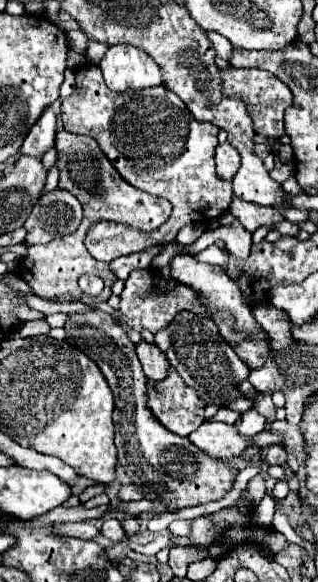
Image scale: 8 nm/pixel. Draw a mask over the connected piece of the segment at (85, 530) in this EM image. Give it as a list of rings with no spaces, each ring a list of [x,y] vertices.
[[[83,521],[83,523],[59,523],[59,525],[53,525],[53,529],[59,535],[67,535],[67,537],[75,537],[75,539],[95,539],[99,535],[99,531],[89,521]]]

